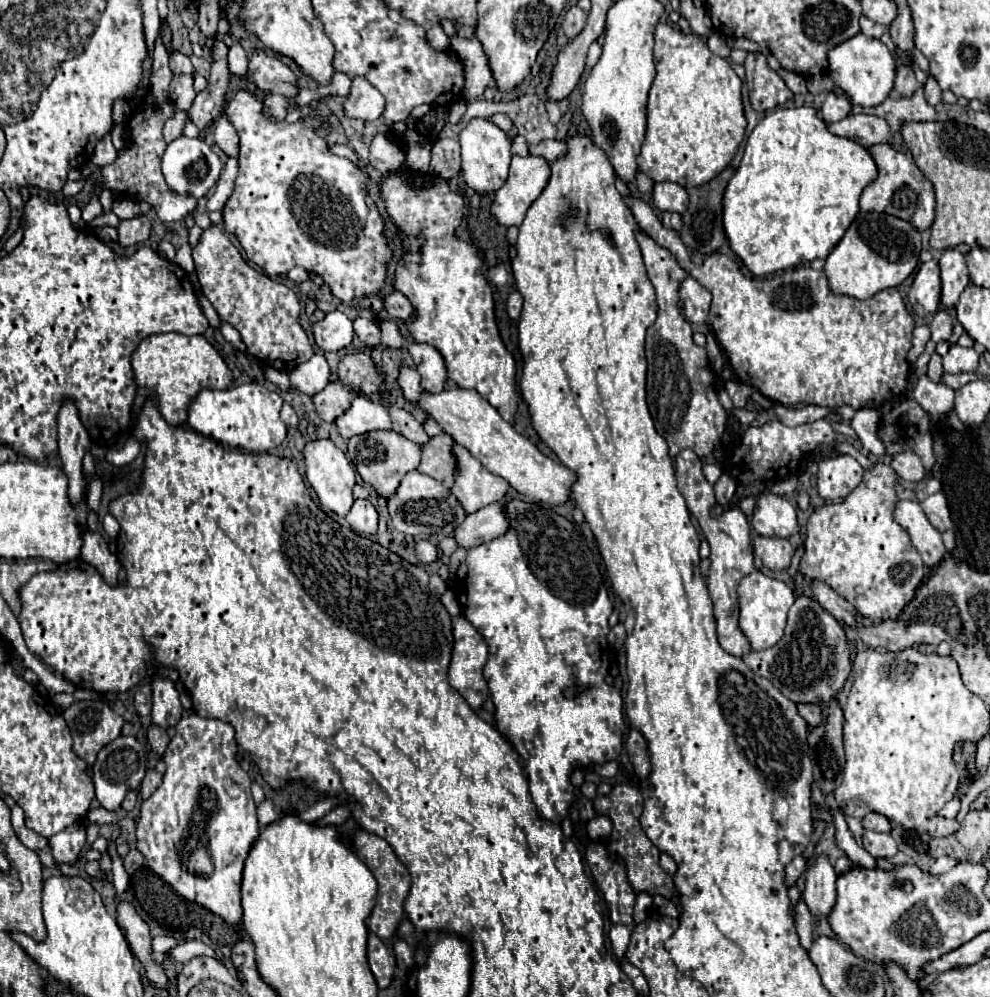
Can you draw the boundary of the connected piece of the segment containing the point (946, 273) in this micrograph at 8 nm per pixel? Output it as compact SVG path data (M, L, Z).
M949 248L949 250L943 252L943 256L939 260L939 268L941 268L941 286L943 286L941 306L951 310L957 304L959 294L969 284L965 256L959 250Z

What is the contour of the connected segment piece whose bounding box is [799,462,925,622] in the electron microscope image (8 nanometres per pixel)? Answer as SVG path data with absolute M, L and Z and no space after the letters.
M875 462L871 470L865 472L861 484L839 504L821 506L811 514L807 522L807 538L805 538L805 554L799 564L799 574L807 584L813 580L825 582L831 586L841 598L845 598L863 618L871 622L895 620L899 612L907 606L907 602L915 596L915 590L925 578L925 566L917 550L913 548L907 532L893 520L893 508L897 502L895 496L897 474L891 466L883 462Z

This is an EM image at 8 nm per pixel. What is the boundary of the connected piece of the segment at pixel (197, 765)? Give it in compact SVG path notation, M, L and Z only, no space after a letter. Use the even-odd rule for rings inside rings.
M185 714L177 724L177 734L171 738L163 760L167 764L167 772L163 774L161 786L153 792L149 800L141 804L141 820L137 824L137 850L145 856L147 866L159 874L165 882L173 886L185 900L197 902L211 910L213 914L221 916L227 924L241 926L241 872L243 862L259 836L259 824L255 814L255 802L251 796L251 780L247 772L241 770L235 752L235 730L227 722L221 720L207 720L197 714ZM205 848L205 852L211 856L213 872L201 874L195 870L193 852Z

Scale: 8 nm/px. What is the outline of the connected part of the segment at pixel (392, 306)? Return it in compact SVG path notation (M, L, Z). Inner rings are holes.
M391 292L389 296L383 298L383 304L385 304L385 310L387 310L389 318L393 318L393 320L397 320L397 318L407 320L413 314L411 302L401 292Z

